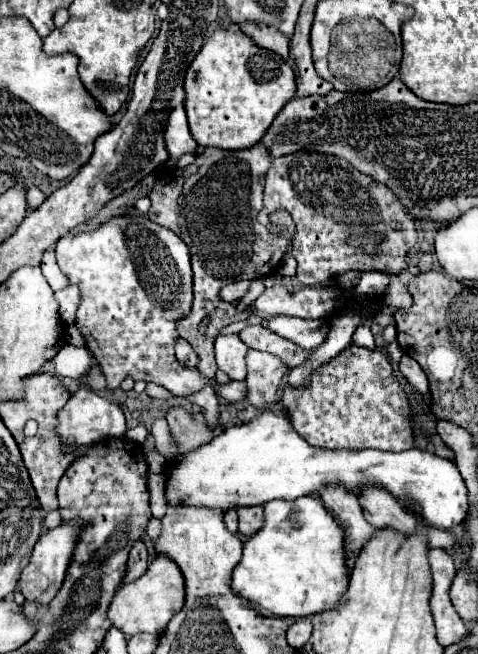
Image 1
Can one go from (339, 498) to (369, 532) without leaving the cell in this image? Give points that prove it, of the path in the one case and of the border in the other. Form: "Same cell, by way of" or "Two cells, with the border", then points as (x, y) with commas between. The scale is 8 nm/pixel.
Same cell, by way of (351, 515)

